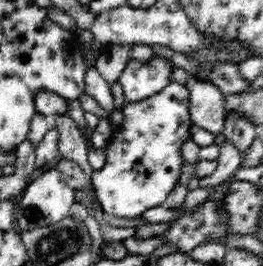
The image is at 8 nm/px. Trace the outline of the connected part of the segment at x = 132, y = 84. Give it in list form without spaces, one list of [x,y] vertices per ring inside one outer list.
[[[155,51],[148,62],[127,62],[118,79],[125,95],[124,103],[138,102],[163,91],[172,82],[171,71],[175,68],[171,60],[157,56]]]

